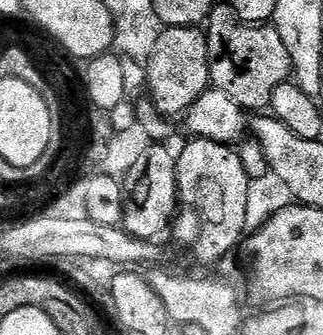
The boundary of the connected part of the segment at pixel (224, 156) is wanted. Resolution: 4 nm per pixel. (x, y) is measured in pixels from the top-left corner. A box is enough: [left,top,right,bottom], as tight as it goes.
[173,138,251,264]

